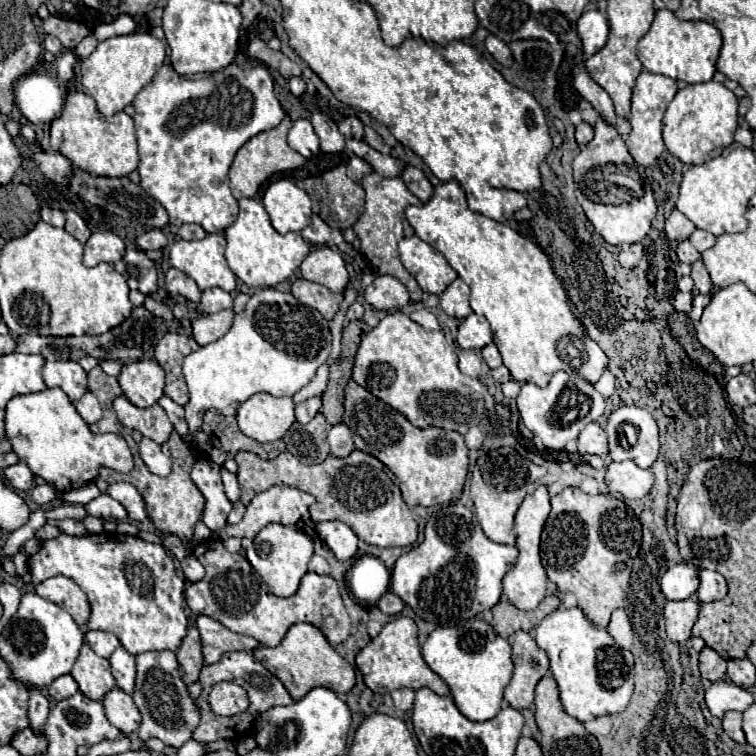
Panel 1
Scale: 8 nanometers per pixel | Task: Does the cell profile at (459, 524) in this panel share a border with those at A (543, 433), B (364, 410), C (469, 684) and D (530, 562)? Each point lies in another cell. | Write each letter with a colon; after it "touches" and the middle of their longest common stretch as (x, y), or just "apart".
A: apart
B: touches (425, 524)
C: touches (447, 625)
D: touches (515, 560)

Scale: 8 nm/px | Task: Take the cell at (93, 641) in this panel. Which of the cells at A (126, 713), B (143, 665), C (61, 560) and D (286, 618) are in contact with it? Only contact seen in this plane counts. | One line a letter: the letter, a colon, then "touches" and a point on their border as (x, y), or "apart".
A: apart
B: apart
C: touches (107, 631)
D: apart

